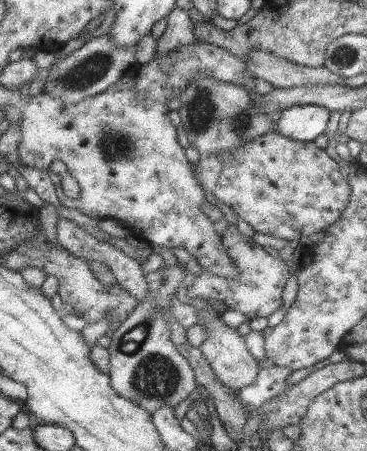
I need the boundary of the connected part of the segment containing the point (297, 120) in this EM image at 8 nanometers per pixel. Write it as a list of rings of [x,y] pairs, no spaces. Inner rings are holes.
[[[291,106],[280,112],[274,130],[290,140],[313,141],[325,130],[329,115],[324,106]]]

